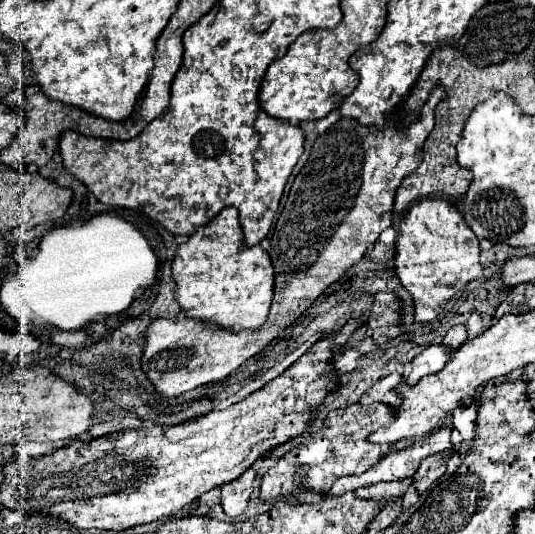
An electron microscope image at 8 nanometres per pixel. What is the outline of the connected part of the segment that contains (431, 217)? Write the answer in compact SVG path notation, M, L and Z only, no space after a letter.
M422 200L410 208L408 216L400 224L400 232L398 232L398 240L396 240L394 268L396 268L396 276L400 278L402 286L410 292L410 296L414 300L414 322L434 320L456 292L464 290L464 286L468 282L482 276L484 268L480 266L478 256L480 256L478 238L466 226L464 216L454 206L450 206L446 200Z

